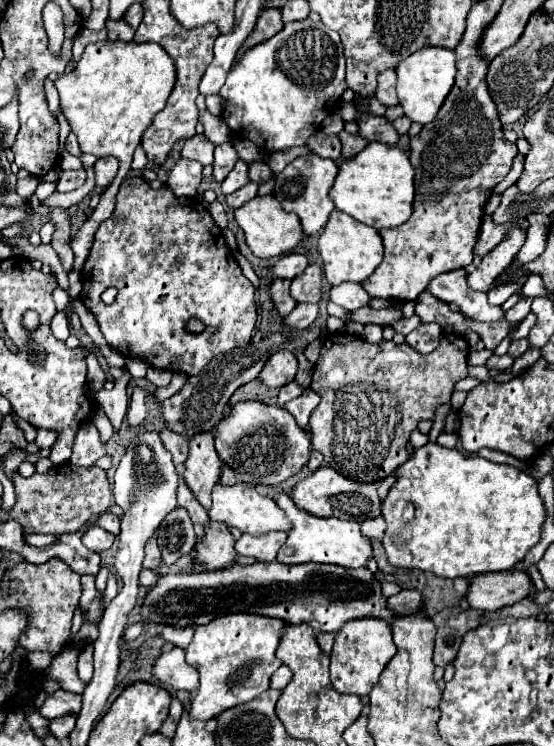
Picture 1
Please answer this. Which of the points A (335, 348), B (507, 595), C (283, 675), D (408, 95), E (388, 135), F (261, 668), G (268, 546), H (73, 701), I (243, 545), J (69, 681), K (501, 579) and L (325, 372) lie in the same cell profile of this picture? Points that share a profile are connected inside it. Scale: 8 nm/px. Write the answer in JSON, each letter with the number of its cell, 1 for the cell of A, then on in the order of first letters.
{"A":1,"B":2,"C":3,"D":4,"E":5,"F":6,"G":7,"H":8,"I":7,"J":9,"K":2,"L":1}

